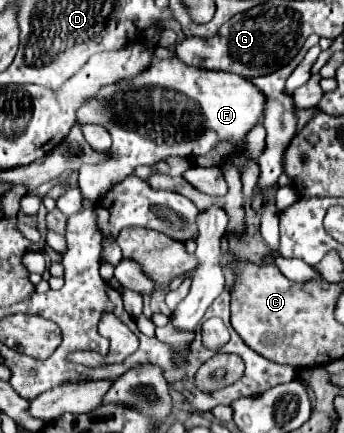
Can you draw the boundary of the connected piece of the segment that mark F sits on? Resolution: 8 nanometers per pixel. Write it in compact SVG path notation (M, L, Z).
M176 57L164 61L154 59L142 73L138 73L138 77L130 77L130 81L118 81L118 85L102 87L94 97L88 97L84 105L78 109L78 125L86 123L108 125L104 129L108 129L112 137L112 147L108 149L108 161L80 167L78 171L80 191L84 197L96 203L98 197L110 191L110 185L126 179L136 167L152 165L168 155L194 159L198 155L208 153L212 147L216 147L218 141L234 143L236 151L240 153L242 137L262 121L262 111L264 111L264 95L244 77L226 71L190 69L190 65L182 65L182 61L178 61Z

